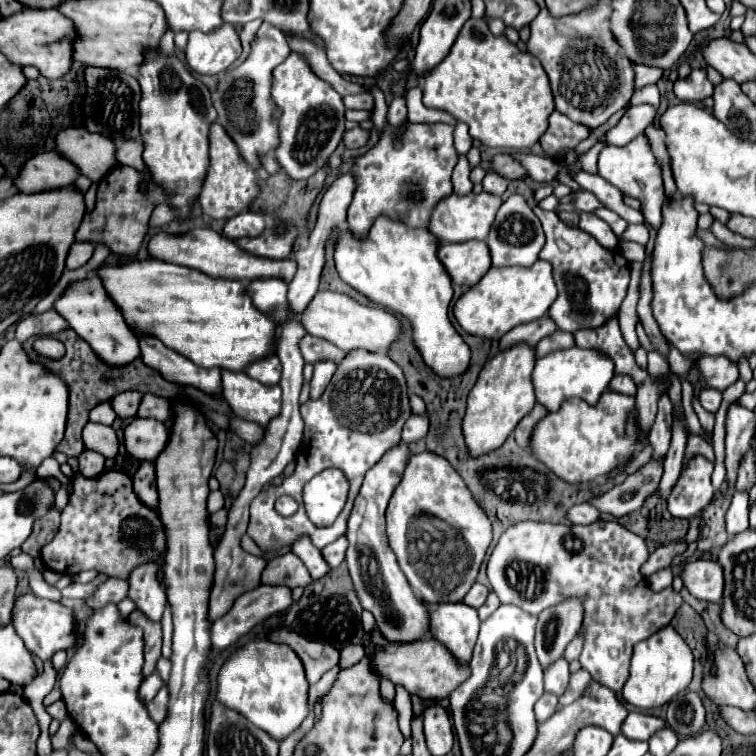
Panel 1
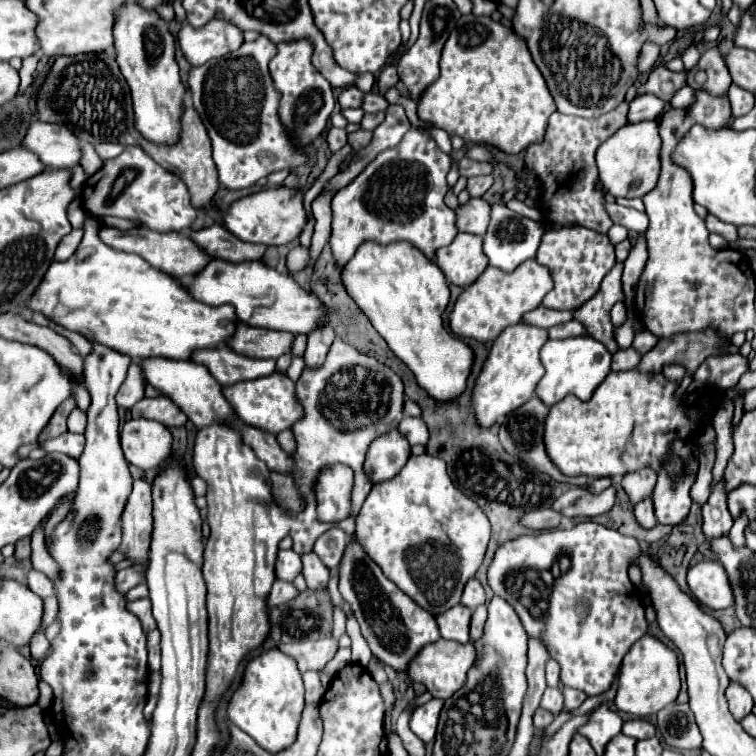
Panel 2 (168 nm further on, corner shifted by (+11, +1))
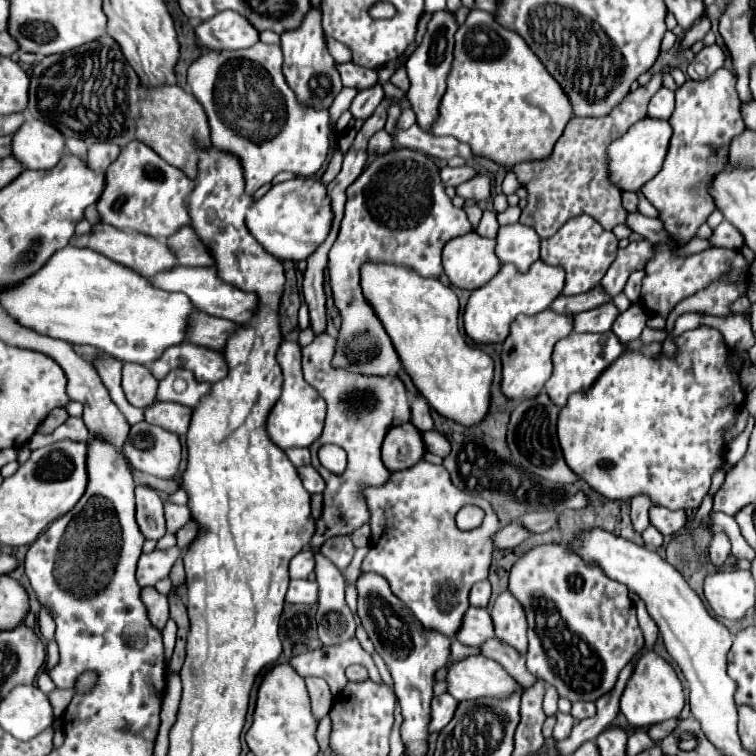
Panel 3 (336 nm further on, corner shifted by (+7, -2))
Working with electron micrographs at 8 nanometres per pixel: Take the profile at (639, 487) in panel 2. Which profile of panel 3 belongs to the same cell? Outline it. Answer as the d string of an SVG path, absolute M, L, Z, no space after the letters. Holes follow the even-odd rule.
M641 493L641 495L635 495L631 499L631 521L633 521L633 527L635 531L643 533L643 529L649 525L649 507L651 507L651 499Z

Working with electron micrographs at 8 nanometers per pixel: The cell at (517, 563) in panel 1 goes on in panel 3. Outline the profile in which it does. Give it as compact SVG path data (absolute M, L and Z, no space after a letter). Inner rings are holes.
M567 543L537 545L519 557L509 573L509 593L523 605L527 615L529 671L537 677L543 677L559 691L561 697L569 697L571 701L597 701L601 695L609 693L619 671L645 645L643 631L637 623L635 605L629 599L629 589L609 579L601 567L585 563L577 553L569 551Z

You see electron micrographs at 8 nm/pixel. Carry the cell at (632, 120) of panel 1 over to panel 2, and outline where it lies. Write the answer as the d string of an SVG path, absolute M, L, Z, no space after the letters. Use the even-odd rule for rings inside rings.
M645 94L645 96L637 96L631 102L629 108L629 116L627 122L641 122L641 120L655 120L665 108L665 100L653 96L653 94Z

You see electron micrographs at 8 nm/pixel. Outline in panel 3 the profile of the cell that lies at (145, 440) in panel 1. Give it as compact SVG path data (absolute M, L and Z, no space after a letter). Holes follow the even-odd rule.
M141 421L131 427L123 453L135 471L173 479L181 463L181 441L175 433Z

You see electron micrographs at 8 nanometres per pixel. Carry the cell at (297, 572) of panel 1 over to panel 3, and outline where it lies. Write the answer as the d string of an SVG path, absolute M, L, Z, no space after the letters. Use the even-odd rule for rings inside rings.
M305 549L297 553L291 563L289 563L289 577L291 579L307 579L307 575L313 571L315 561L313 561L313 551Z

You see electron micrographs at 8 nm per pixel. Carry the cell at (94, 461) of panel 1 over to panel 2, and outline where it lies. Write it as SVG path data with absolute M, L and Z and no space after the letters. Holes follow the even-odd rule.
M65 432L65 434L57 436L57 438L37 442L37 444L46 452L61 452L78 460L83 452L83 446L85 446L85 438L83 438L83 434Z

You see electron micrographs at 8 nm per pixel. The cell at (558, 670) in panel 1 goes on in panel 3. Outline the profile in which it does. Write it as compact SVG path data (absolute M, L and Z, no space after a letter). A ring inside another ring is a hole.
M555 713L555 717L557 717L557 723L553 729L553 739L565 739L569 735L575 719L569 713Z

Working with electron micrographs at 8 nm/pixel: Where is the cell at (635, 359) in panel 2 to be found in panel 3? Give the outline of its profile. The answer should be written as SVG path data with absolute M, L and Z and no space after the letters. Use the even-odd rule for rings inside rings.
M645 327L643 329L643 333L641 333L641 343L643 345L649 345L649 343L653 343L653 341L659 341L659 343L663 343L665 341L665 331L653 331L653 329L649 329L649 327Z

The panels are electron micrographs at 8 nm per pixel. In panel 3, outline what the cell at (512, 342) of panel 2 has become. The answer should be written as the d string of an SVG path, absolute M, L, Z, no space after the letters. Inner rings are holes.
M541 311L537 315L517 315L511 323L509 337L503 341L501 349L501 363L503 363L503 379L501 379L501 393L507 399L525 401L533 399L543 391L545 381L551 377L551 351L553 345L567 337L573 331L573 317L571 315L557 315L553 311Z

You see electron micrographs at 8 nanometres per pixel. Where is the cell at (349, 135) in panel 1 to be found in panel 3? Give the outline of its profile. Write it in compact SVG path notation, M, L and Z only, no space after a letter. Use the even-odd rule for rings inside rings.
M377 131L371 139L369 139L369 155L377 157L377 155L383 155L387 151L393 149L393 137L387 133L387 131Z

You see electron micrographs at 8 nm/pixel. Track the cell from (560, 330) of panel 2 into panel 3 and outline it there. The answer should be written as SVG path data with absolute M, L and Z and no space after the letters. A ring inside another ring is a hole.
M605 303L585 313L577 313L573 317L573 331L575 333L605 333L611 329L615 317L619 315L613 303Z

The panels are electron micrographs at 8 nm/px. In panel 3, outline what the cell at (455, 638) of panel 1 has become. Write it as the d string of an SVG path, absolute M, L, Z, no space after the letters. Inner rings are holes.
M469 607L467 613L463 615L463 621L455 639L467 647L479 647L489 637L493 637L493 623L491 623L489 611Z

